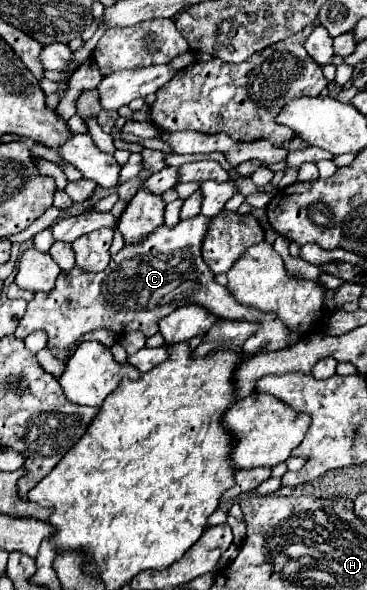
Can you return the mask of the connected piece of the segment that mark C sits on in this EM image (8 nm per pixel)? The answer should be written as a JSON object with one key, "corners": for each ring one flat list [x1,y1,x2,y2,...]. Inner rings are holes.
{"corners":[[200,214,180,220,174,228,162,224,146,240,142,240,142,244,126,244,118,254,112,256,108,268,102,272,90,274,78,270,76,266,70,272,60,272,54,290,40,292,32,302,28,302,26,316,18,324,16,336,26,338,34,330,44,330,50,338,52,354,64,360,76,340,90,330,108,328,116,336,122,332,128,334,140,330,146,336,152,336,158,332,160,318,184,304,200,304,224,320,258,322,259,328,244,343,243,352,253,354,265,350,265,347,262,348,265,342,270,342,266,350,282,350,296,344,302,338,298,332,286,328,282,320,270,316,270,312,266,314,238,304,234,296,230,296,230,290,214,280,214,272,206,266,200,254,208,222,210,218]]}

